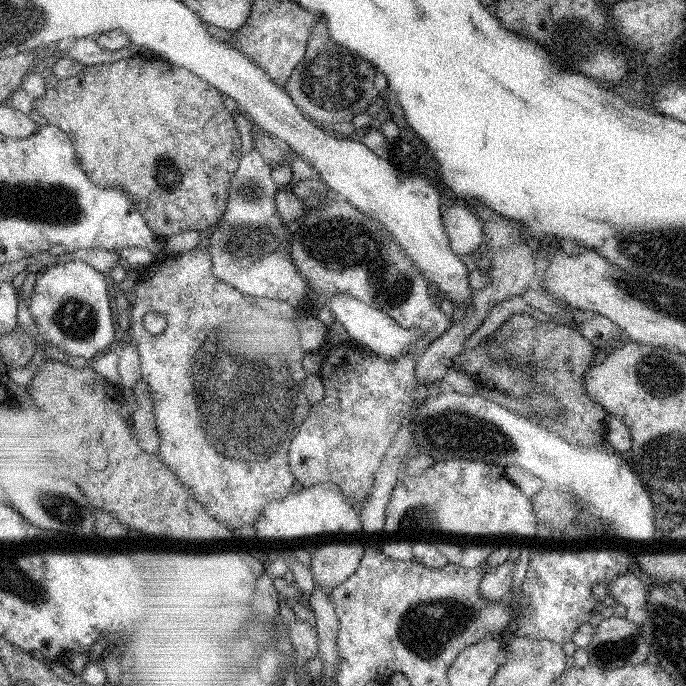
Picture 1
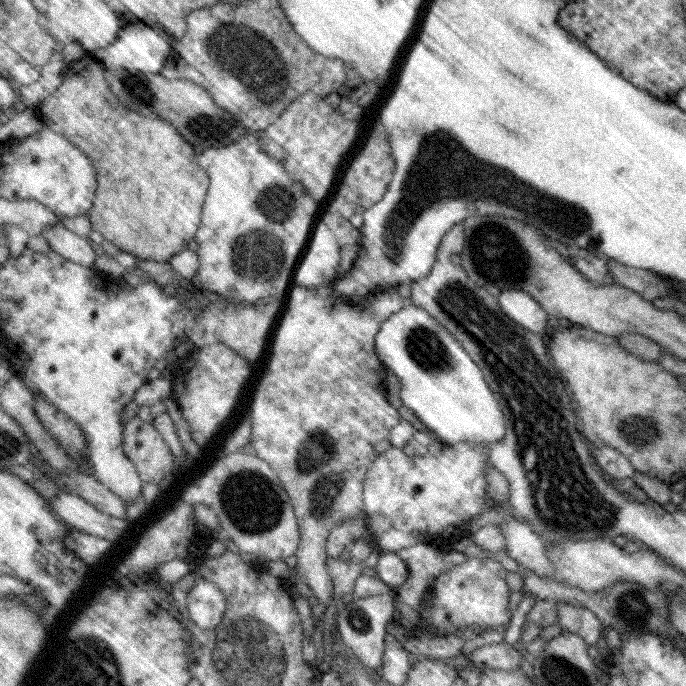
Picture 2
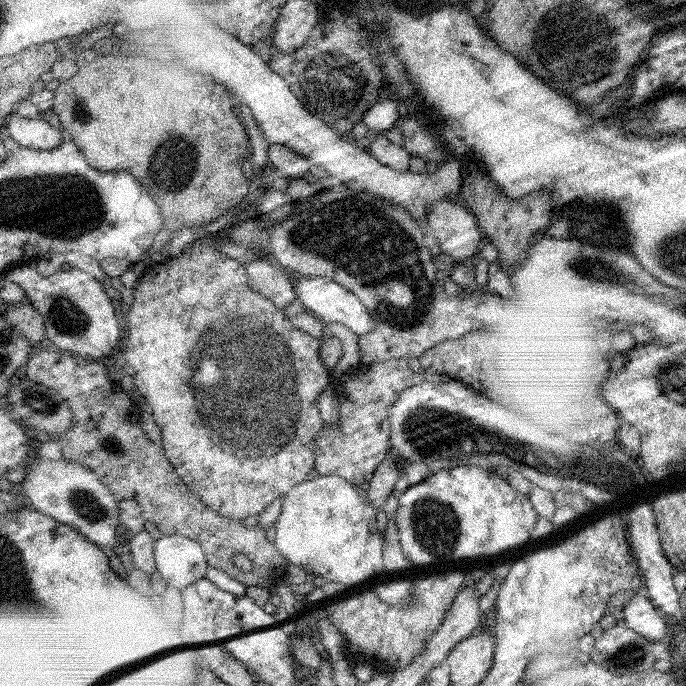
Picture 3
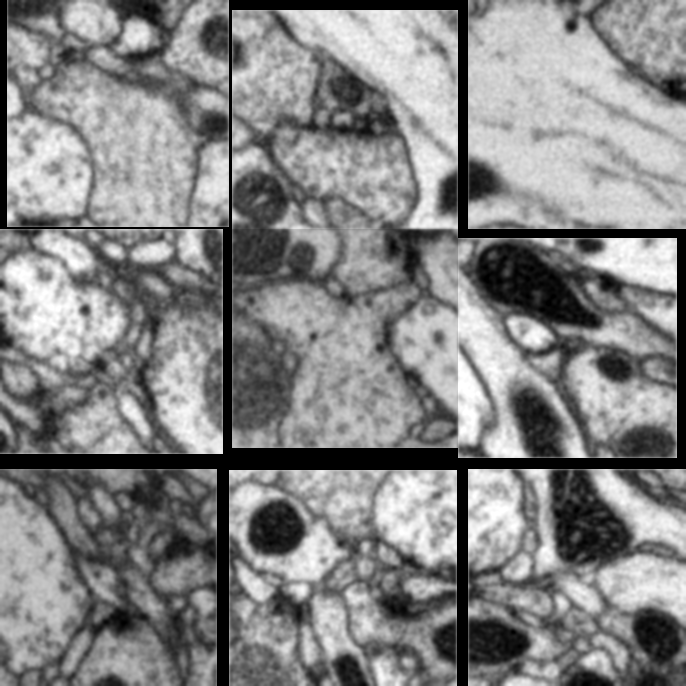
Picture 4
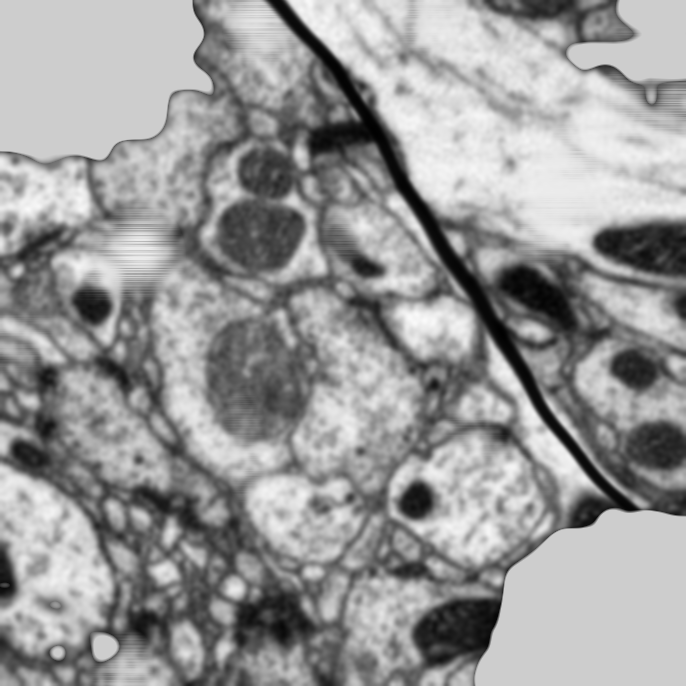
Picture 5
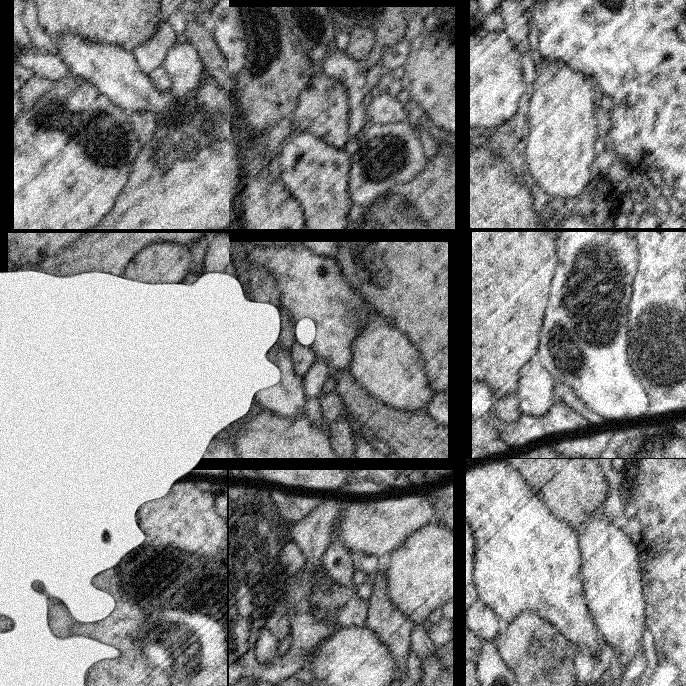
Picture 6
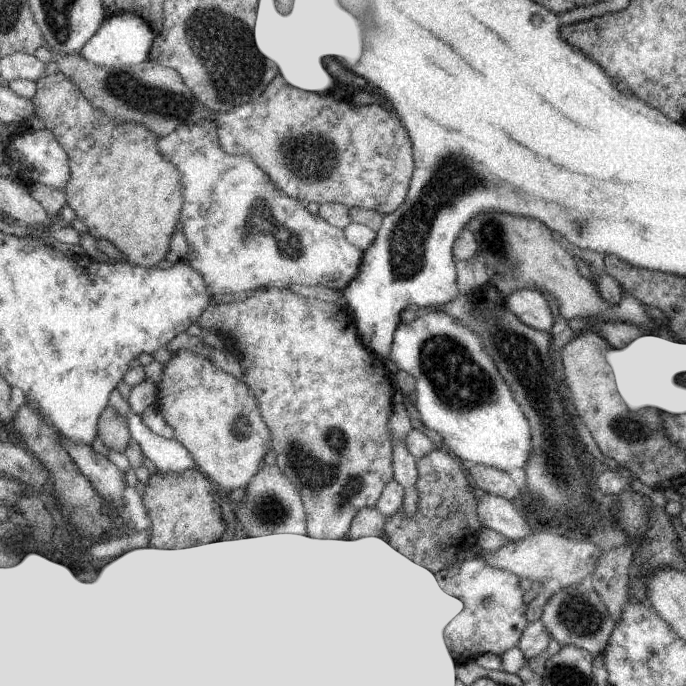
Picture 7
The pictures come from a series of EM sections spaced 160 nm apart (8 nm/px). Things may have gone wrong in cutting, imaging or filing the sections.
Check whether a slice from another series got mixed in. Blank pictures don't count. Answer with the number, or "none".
6

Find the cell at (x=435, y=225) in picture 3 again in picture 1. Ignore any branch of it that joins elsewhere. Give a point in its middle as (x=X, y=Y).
(x=465, y=233)

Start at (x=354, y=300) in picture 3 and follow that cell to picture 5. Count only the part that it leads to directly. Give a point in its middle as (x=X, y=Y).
(x=439, y=329)

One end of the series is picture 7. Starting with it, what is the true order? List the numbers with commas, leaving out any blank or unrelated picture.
7, 2, 4, 5, 1, 3

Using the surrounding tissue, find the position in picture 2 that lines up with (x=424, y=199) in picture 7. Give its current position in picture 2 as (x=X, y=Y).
(x=409, y=190)

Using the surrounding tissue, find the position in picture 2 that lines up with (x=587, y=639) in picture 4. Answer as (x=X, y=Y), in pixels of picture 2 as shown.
(x=569, y=623)

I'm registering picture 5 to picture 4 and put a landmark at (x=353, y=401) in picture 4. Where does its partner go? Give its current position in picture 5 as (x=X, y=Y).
(x=360, y=403)

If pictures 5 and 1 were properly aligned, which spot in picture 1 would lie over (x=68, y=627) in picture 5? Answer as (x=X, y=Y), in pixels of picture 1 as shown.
(x=66, y=604)

